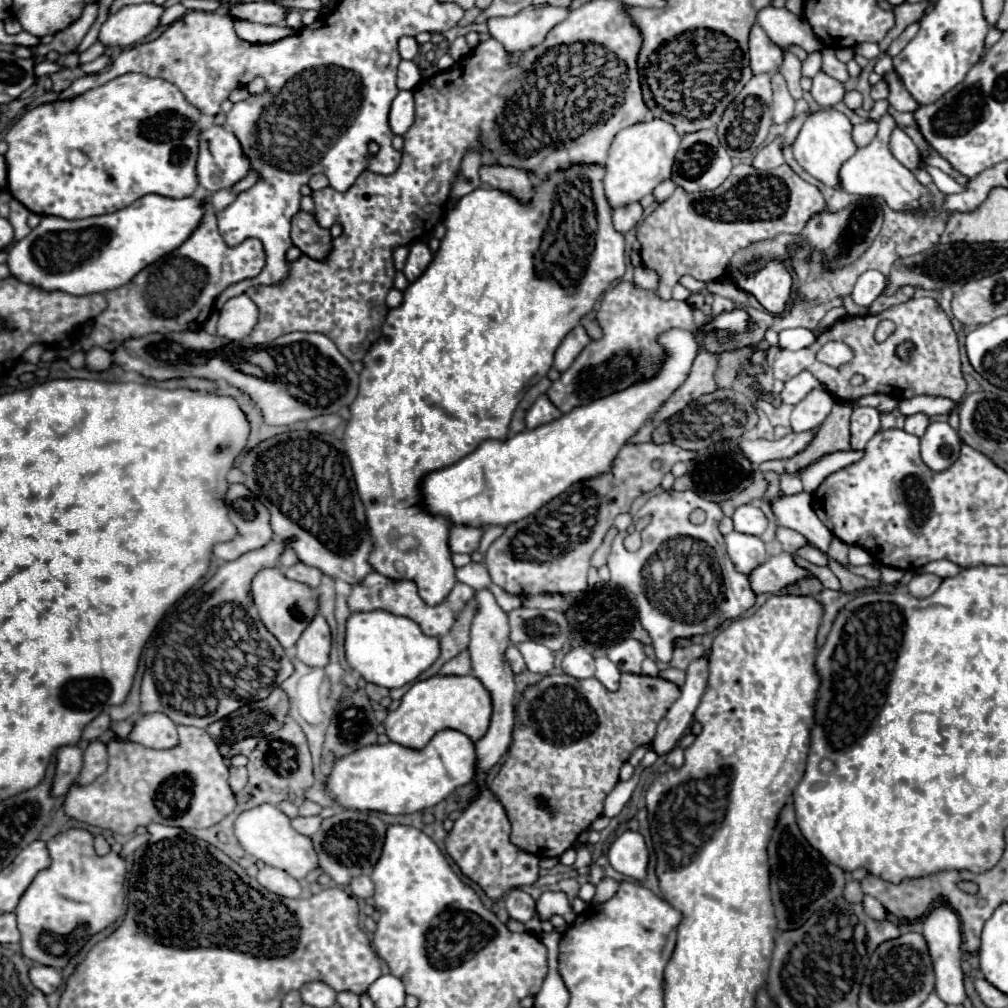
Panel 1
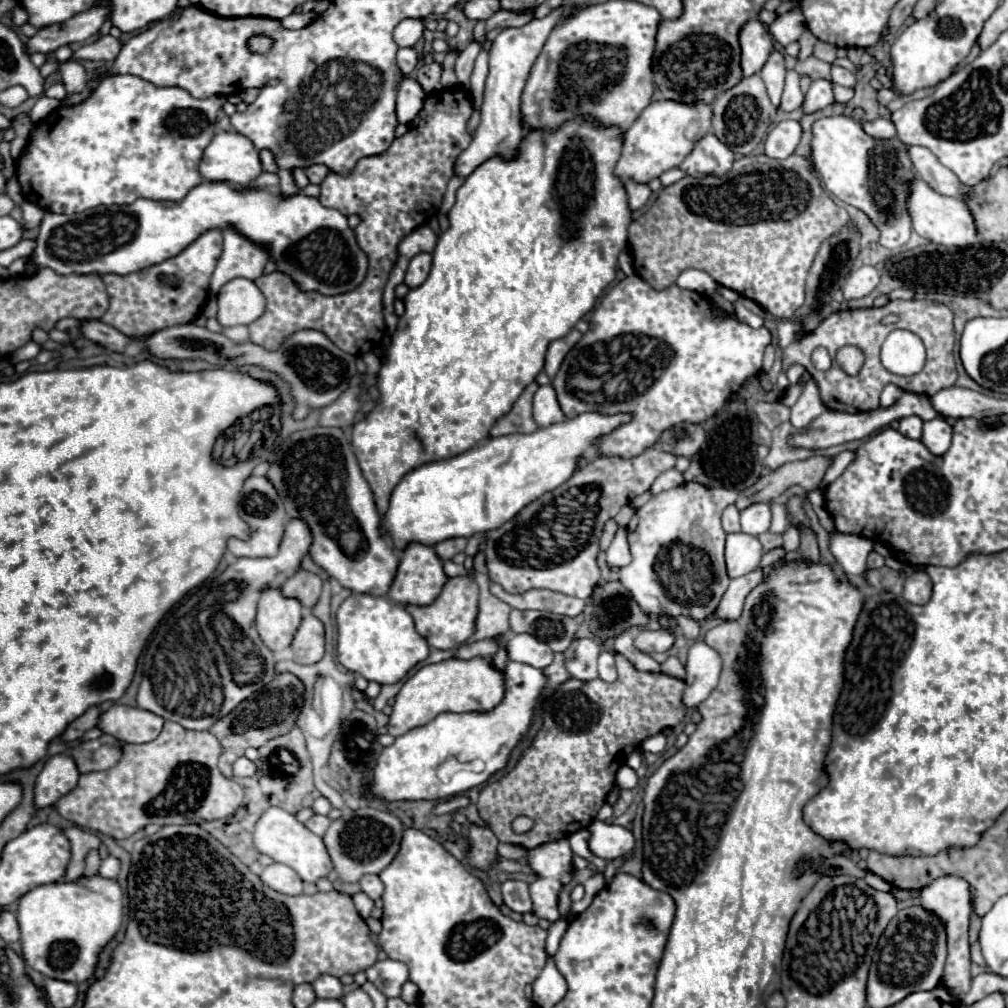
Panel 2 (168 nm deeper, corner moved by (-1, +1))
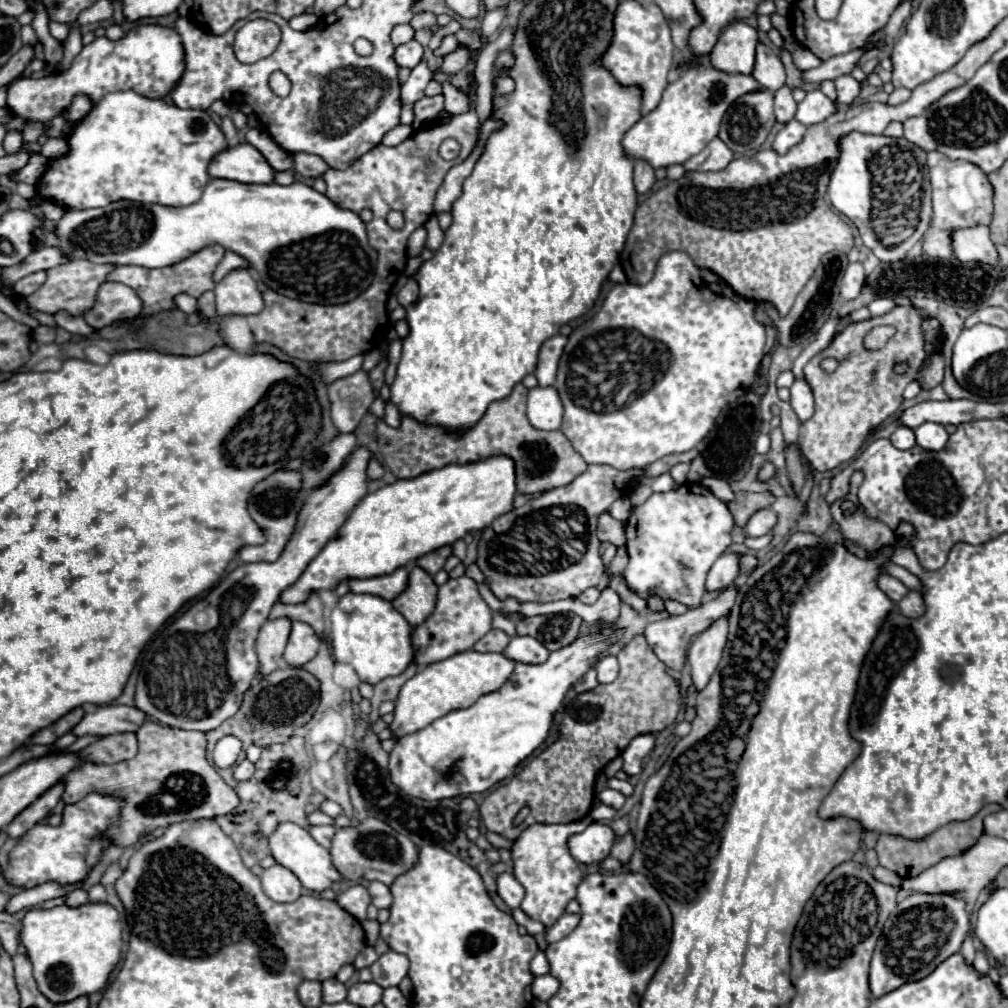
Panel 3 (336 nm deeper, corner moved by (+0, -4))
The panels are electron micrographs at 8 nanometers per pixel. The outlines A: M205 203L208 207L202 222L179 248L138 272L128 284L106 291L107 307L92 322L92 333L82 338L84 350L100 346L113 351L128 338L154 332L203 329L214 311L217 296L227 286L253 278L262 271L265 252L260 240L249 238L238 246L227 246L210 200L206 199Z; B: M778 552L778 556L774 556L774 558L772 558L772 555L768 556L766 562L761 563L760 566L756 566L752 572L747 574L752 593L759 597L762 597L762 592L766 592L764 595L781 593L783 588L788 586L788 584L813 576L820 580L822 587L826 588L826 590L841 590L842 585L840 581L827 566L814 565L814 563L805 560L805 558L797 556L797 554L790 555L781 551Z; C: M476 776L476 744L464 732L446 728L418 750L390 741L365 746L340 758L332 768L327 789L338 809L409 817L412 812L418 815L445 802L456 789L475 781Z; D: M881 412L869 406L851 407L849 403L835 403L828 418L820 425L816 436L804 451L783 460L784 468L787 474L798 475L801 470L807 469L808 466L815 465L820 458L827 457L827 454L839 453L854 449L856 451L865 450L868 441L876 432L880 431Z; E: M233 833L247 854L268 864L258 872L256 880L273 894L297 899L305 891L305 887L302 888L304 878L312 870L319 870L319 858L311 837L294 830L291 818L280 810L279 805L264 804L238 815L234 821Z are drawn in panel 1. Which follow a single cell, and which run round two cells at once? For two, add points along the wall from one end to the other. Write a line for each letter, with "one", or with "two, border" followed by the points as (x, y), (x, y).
A: one
B: two, border (792, 555), (793, 560), (798, 565), (804, 567), (813, 575)
C: one
D: two, border (853, 407), (848, 423), (849, 445), (851, 448)
E: two, border (268, 866), (280, 867), (302, 882)

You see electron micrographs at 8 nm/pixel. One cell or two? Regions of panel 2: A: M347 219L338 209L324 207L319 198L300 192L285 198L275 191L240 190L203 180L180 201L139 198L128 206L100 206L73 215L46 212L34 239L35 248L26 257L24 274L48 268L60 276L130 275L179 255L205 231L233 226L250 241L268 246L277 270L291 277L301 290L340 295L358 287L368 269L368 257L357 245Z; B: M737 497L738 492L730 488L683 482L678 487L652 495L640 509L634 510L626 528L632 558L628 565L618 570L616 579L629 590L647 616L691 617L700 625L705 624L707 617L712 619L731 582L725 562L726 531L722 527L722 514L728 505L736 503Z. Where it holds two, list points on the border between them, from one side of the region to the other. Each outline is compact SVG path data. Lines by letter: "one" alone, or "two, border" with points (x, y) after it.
A: one
B: one

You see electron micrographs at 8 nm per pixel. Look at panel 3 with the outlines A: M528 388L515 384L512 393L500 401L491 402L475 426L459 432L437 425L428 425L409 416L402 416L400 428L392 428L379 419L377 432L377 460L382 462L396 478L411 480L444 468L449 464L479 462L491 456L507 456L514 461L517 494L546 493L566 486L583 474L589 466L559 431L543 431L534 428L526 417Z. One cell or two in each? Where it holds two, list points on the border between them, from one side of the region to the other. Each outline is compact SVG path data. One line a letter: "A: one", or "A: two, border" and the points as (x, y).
A: one

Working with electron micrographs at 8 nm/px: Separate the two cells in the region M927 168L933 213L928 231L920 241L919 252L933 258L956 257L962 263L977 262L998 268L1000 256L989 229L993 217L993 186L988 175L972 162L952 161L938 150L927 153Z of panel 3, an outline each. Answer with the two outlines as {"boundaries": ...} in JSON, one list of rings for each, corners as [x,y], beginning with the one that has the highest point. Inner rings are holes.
{"boundaries":[[[[938,150],[927,153],[927,168],[931,181],[932,219],[928,231],[923,235],[920,253],[933,258],[954,258],[952,233],[960,229],[989,226],[993,217],[993,186],[988,175],[978,166],[967,161],[952,161]]],[[[989,226],[953,231],[952,247],[956,259],[962,263],[977,262],[998,268],[1000,256],[997,245],[992,242]]]]}

